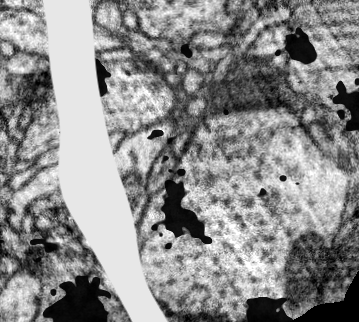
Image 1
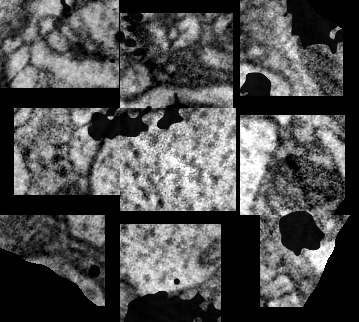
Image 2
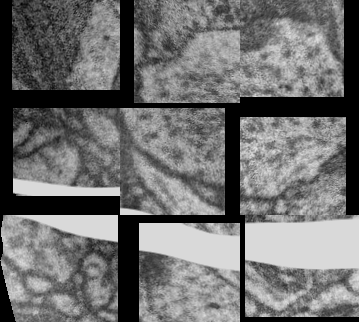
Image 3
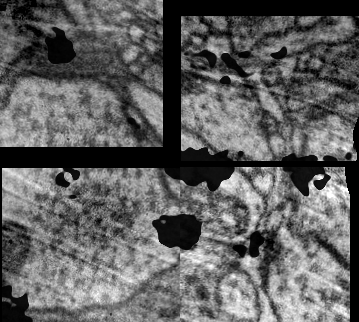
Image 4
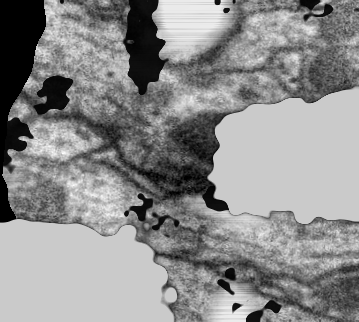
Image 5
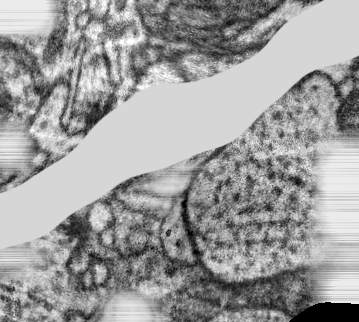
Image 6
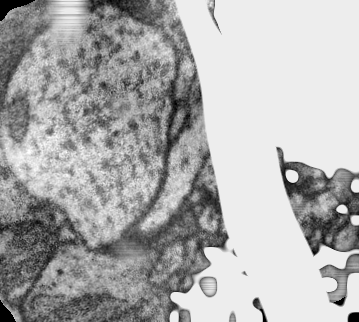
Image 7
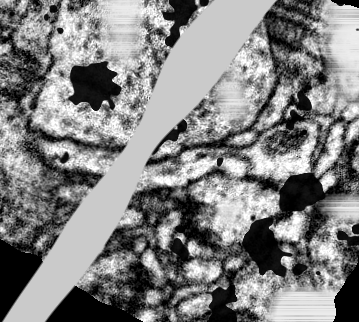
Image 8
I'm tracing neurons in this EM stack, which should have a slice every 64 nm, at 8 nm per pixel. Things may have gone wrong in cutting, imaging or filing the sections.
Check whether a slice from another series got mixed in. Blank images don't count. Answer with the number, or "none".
5

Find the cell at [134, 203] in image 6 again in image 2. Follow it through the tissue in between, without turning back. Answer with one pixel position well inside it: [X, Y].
[82, 116]

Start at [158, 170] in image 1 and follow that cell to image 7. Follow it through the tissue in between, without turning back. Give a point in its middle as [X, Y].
[185, 73]

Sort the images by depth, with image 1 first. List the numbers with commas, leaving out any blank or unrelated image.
1, 4, 3, 7, 8, 2, 6

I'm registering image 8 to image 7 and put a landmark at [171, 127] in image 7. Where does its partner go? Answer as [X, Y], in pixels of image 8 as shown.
[220, 138]

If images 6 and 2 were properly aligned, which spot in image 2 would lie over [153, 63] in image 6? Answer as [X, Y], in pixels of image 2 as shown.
[147, 89]

